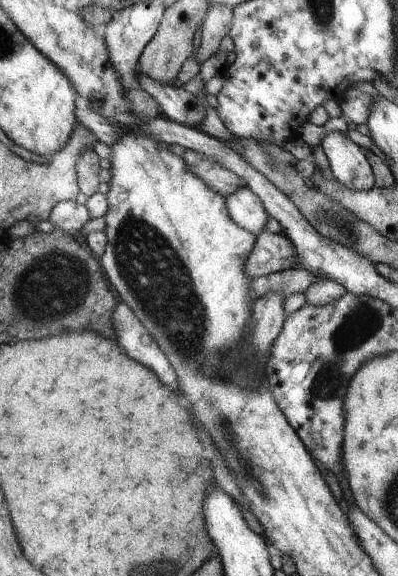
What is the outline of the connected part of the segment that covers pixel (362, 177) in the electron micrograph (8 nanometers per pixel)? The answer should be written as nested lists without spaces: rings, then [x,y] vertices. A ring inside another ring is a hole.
[[[325,131],[321,147],[329,161],[333,177],[349,189],[373,189],[373,171],[363,149],[343,132]]]

